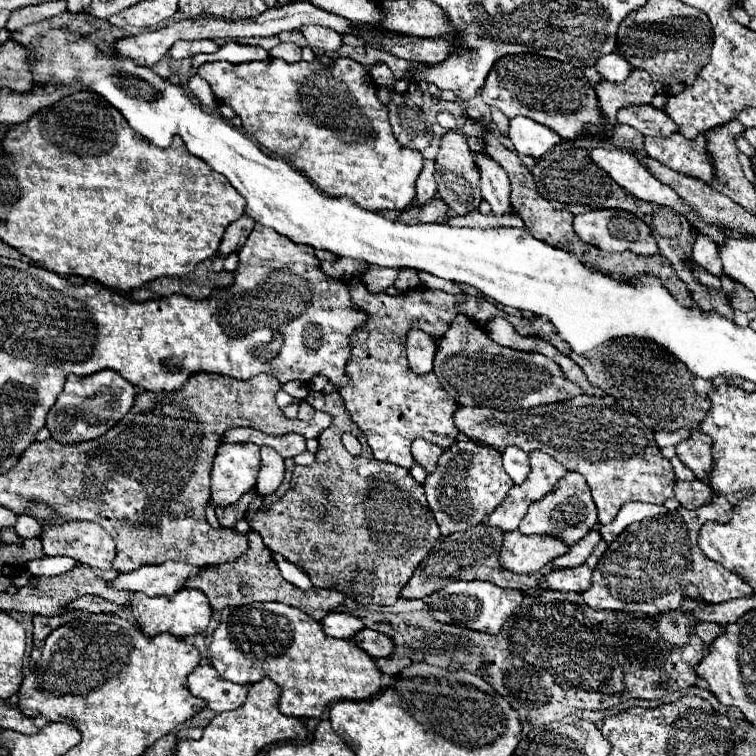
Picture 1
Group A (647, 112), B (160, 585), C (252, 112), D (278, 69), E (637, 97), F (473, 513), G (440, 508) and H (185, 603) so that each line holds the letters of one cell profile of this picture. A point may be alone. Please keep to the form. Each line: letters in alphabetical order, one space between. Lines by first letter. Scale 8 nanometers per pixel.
A
B
C D
E
F G
H

